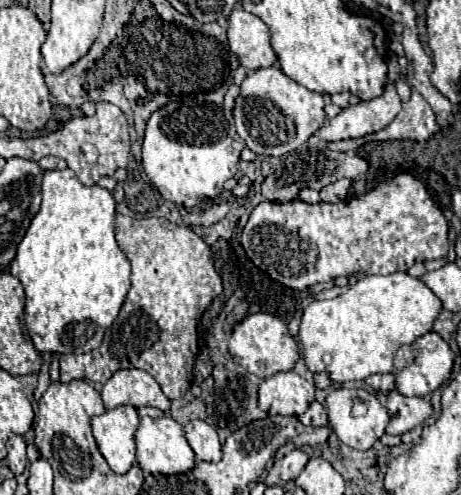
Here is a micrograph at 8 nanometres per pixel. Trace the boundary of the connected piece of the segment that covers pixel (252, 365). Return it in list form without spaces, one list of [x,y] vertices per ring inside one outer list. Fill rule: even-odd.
[[[265,312],[251,314],[233,328],[233,334],[229,338],[229,352],[237,364],[259,378],[269,378],[277,372],[289,372],[299,360],[299,346],[297,340],[289,334],[287,324],[277,316]]]

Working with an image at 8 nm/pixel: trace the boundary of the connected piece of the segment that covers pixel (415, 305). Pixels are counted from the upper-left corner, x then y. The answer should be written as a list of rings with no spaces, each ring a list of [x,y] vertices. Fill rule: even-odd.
[[[389,274],[389,276],[365,276],[345,294],[333,300],[311,302],[301,318],[299,338],[303,344],[305,362],[311,372],[329,372],[333,382],[357,382],[373,374],[393,372],[393,356],[403,344],[413,344],[419,336],[433,328],[435,318],[443,310],[441,300],[419,280],[409,274]]]

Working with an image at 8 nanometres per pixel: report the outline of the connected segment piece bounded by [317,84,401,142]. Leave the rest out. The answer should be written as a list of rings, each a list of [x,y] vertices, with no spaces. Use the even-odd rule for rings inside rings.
[[[393,84],[385,86],[383,96],[377,100],[359,102],[355,106],[345,108],[339,116],[329,118],[325,126],[317,132],[319,140],[325,142],[339,142],[347,138],[361,138],[383,130],[393,122],[393,118],[401,110],[401,100],[395,92]]]

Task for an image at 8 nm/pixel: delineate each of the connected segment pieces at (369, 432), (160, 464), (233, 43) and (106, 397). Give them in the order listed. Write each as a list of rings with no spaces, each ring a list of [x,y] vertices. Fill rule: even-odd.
[[[337,388],[331,390],[325,398],[327,412],[329,412],[329,424],[337,438],[355,448],[355,450],[369,450],[385,432],[385,426],[389,422],[389,414],[385,412],[385,406],[367,390],[361,388]]]
[[[171,416],[163,418],[141,418],[139,430],[135,432],[135,444],[137,444],[137,462],[143,470],[157,474],[183,474],[189,472],[195,466],[195,454],[185,438],[185,430],[179,422],[175,422]]]
[[[235,8],[229,16],[227,36],[231,52],[237,54],[239,62],[245,68],[257,70],[273,66],[277,62],[277,56],[269,44],[269,28],[255,14]]]
[[[129,368],[117,370],[101,390],[105,408],[117,408],[131,404],[135,408],[155,406],[159,410],[169,410],[171,400],[163,394],[161,386],[145,370]]]

